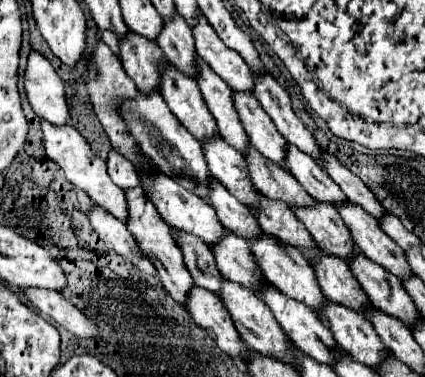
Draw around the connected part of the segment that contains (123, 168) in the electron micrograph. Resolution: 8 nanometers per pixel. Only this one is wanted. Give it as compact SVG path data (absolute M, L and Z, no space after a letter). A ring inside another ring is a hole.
M111 152L107 158L107 166L109 166L109 176L111 180L123 188L123 190L131 190L135 186L139 186L139 178L137 172L133 170L133 166L129 166L127 158L121 158L121 154Z

